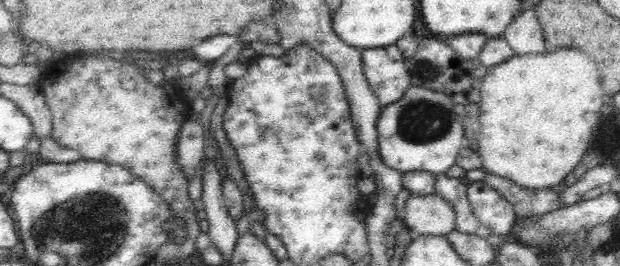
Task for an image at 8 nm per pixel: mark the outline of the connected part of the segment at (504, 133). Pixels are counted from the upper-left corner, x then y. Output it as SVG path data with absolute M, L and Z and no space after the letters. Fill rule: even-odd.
M556 49L538 55L515 53L510 59L489 67L482 79L478 103L481 131L476 152L482 159L483 169L529 189L549 189L560 184L586 154L602 109L602 95L596 65L580 49Z

